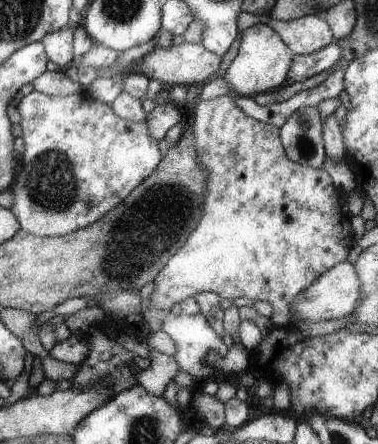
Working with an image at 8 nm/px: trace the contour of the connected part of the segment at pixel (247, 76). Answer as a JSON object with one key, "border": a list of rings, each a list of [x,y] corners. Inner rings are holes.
{"border":[[[264,23],[254,24],[242,32],[238,54],[230,62],[223,78],[230,86],[230,93],[237,96],[253,97],[264,92],[274,92],[288,84],[294,55],[272,27]]]}

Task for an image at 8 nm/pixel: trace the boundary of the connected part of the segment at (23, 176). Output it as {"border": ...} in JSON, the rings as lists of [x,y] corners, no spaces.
{"border":[[[38,91],[24,96],[17,106],[22,127],[24,152],[14,178],[14,216],[20,228],[34,236],[64,236],[104,217],[145,181],[161,164],[158,140],[150,134],[146,120],[130,122],[120,118],[108,102],[86,92],[65,97],[51,97]]]}

